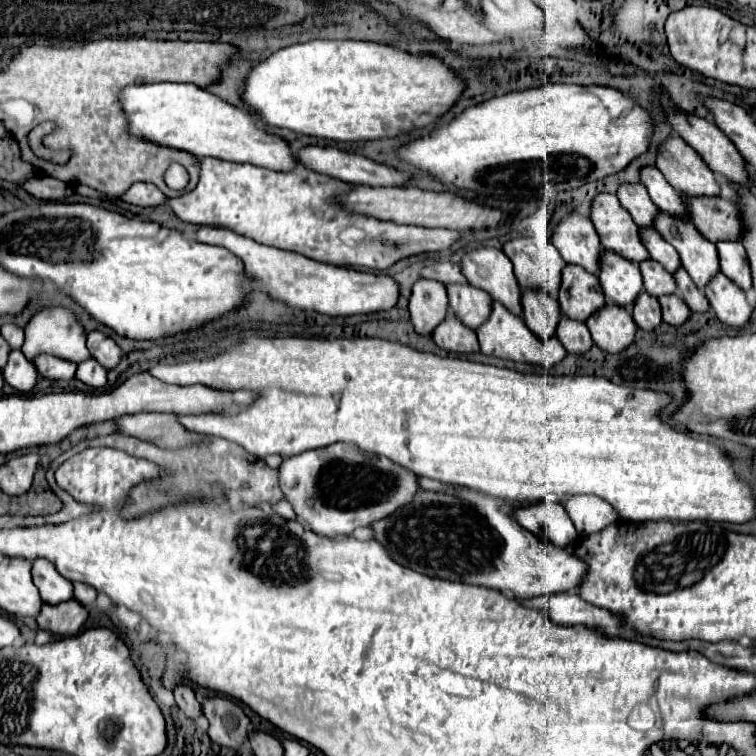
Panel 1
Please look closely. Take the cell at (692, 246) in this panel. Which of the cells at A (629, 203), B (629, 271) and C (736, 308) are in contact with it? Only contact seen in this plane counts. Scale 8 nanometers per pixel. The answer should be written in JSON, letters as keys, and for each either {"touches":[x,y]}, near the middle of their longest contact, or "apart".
{"A":{"touches":[655,219]},"B":"apart","C":{"touches":[711,280]}}

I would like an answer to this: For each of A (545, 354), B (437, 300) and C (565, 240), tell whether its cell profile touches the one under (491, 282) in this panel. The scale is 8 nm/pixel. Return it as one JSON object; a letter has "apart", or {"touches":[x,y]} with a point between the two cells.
{"A":{"touches":[507,308]},"B":"apart","C":"apart"}

